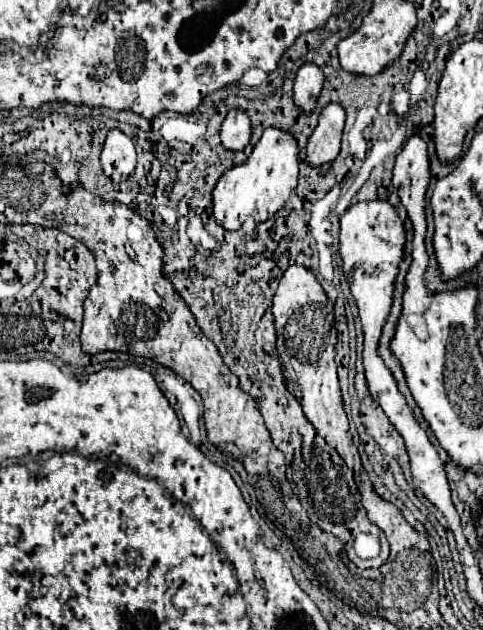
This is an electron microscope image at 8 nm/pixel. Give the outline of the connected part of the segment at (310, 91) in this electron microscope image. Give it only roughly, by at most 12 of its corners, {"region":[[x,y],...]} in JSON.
{"region":[[303,63],[295,77],[293,101],[313,111],[323,87],[323,71]]}

